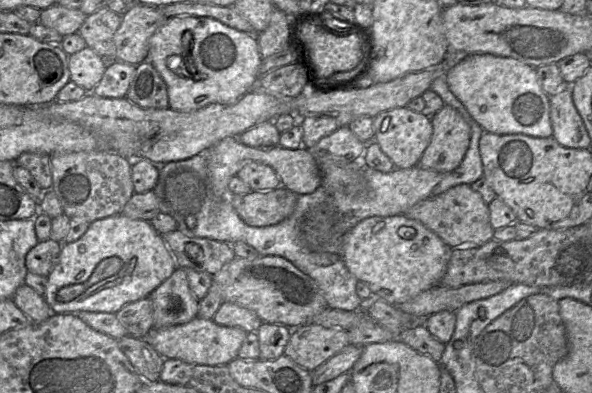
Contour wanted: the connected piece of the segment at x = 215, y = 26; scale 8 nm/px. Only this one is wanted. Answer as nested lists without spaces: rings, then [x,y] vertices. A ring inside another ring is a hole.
[[[175,16],[165,20],[149,39],[148,61],[154,66],[167,86],[169,108],[192,112],[211,103],[230,105],[252,90],[259,80],[261,54],[254,34],[234,29],[211,17]],[[169,57],[181,57],[186,76],[169,69]]]

